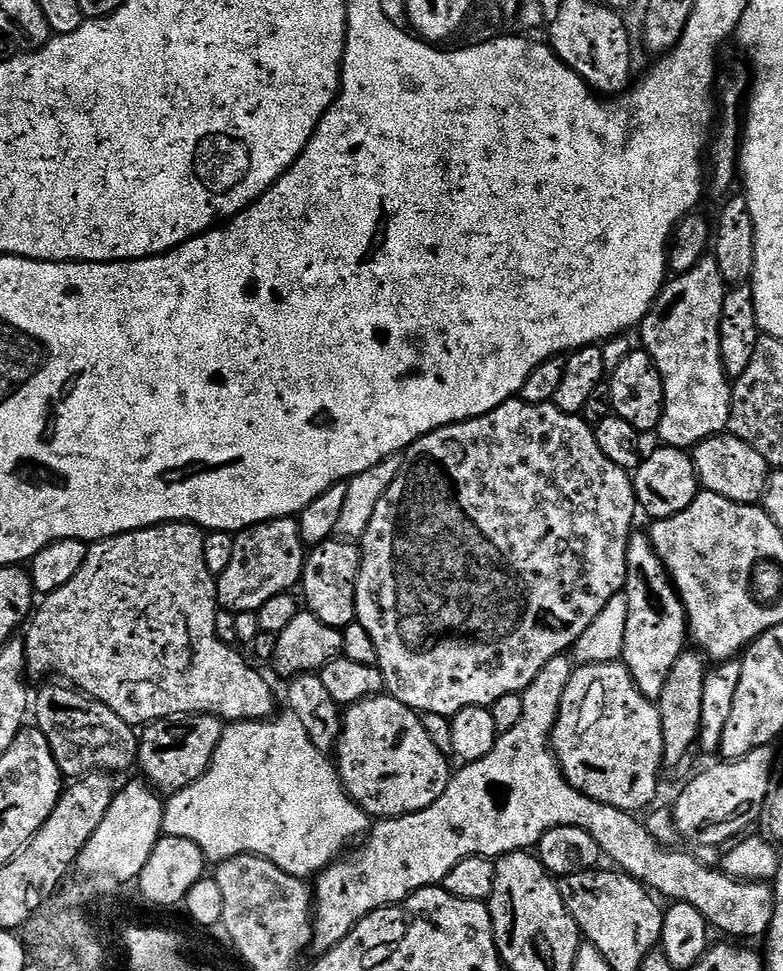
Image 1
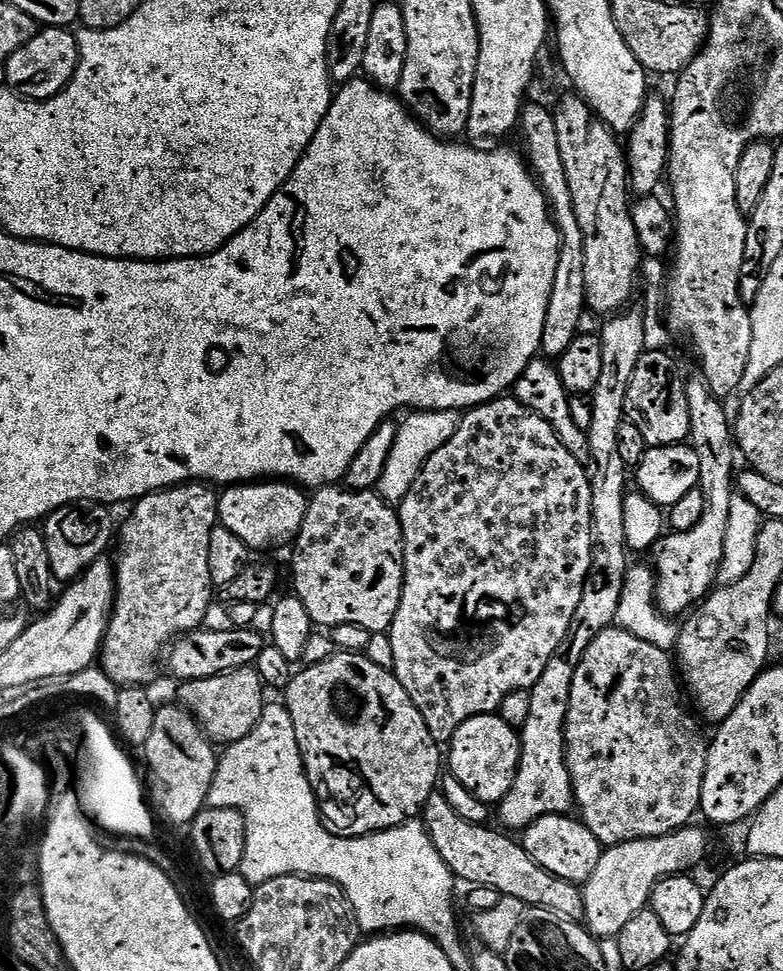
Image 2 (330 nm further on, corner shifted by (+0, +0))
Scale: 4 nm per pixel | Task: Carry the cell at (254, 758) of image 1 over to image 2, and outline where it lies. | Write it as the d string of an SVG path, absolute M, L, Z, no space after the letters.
M269 703L258 726L254 726L246 738L223 749L210 786L208 804L214 808L233 808L243 814L246 850L238 871L253 886L279 876L315 876L321 880L332 880L344 891L346 898L350 898L361 933L384 934L389 930L417 928L431 936L444 952L461 952L466 947L456 929L456 908L452 905L452 891L458 887L458 881L446 862L442 862L442 854L438 854L423 823L419 819L408 820L396 828L355 838L338 836L331 831L321 817L312 784L304 772L304 759L294 734L294 722L283 703Z

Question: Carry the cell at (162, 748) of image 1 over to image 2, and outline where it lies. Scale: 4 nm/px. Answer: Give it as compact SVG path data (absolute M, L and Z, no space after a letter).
M255 667L227 672L221 676L185 680L179 685L180 700L185 712L196 719L196 724L216 746L227 746L246 738L262 718L266 707L264 681Z

